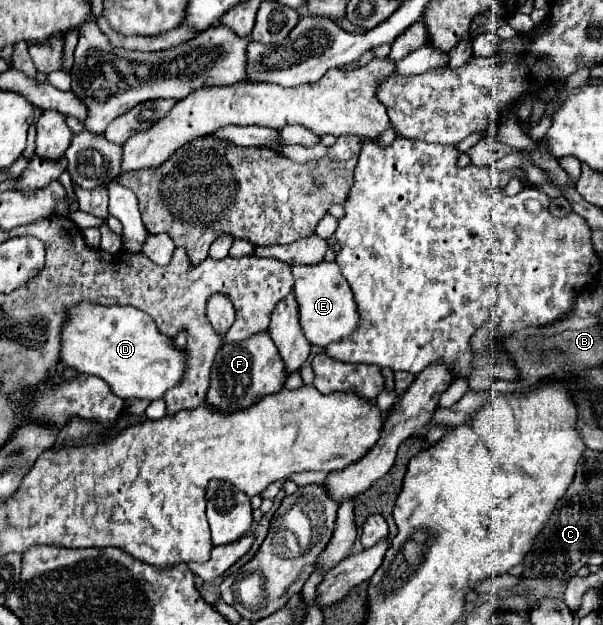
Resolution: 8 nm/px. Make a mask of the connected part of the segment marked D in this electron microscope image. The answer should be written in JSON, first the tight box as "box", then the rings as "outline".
{"box":[59,301,185,399],"outline":[[[81,301],[67,309],[65,323],[61,327],[61,353],[59,359],[65,367],[79,373],[101,377],[111,391],[121,399],[161,399],[163,393],[175,387],[185,373],[185,353],[171,345],[171,339],[161,335],[155,321],[141,309],[135,307],[103,307],[97,303]]]}

